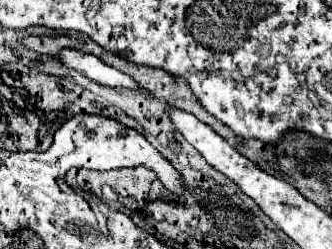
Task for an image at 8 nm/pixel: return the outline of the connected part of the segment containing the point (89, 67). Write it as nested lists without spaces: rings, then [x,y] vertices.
[[[62,50],[58,60],[68,68],[74,68],[74,70],[86,74],[90,80],[94,80],[98,84],[122,86],[122,88],[130,88],[134,92],[140,92],[140,88],[136,88],[136,84],[132,84],[130,76],[114,70],[112,66],[104,64],[102,60],[98,60],[92,54],[84,54],[84,52],[78,52],[78,50]]]

